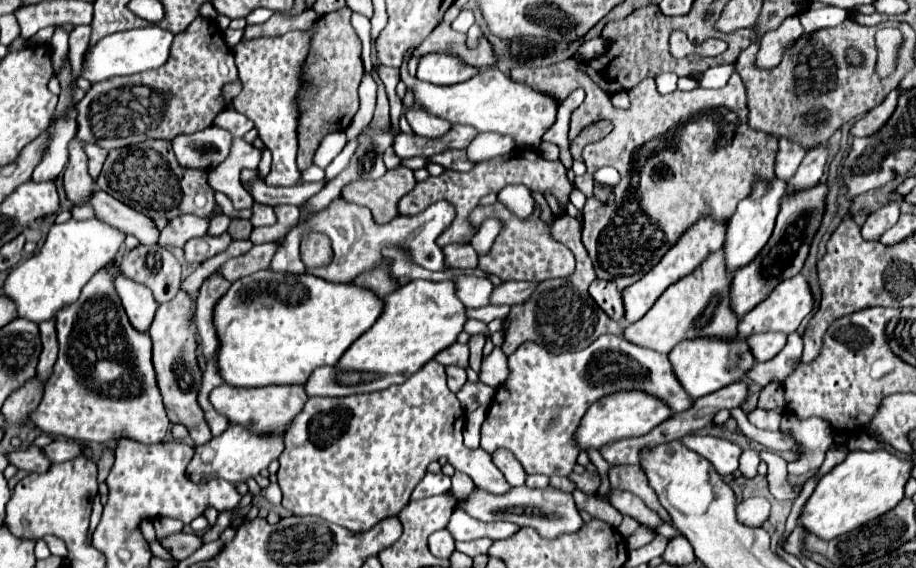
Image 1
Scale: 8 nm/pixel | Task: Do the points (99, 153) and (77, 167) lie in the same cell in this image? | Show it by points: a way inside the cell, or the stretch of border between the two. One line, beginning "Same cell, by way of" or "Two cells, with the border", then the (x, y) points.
Two cells, with the border (84, 144), (84, 150), (88, 157), (89, 175), (91, 175), (91, 177), (94, 180)

